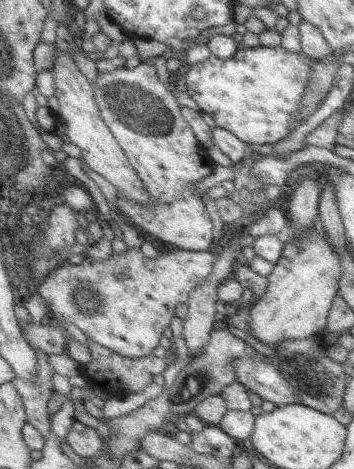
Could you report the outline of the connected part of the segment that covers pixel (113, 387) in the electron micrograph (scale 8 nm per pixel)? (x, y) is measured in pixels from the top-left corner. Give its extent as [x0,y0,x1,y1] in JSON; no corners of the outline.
[78,339,167,399]

